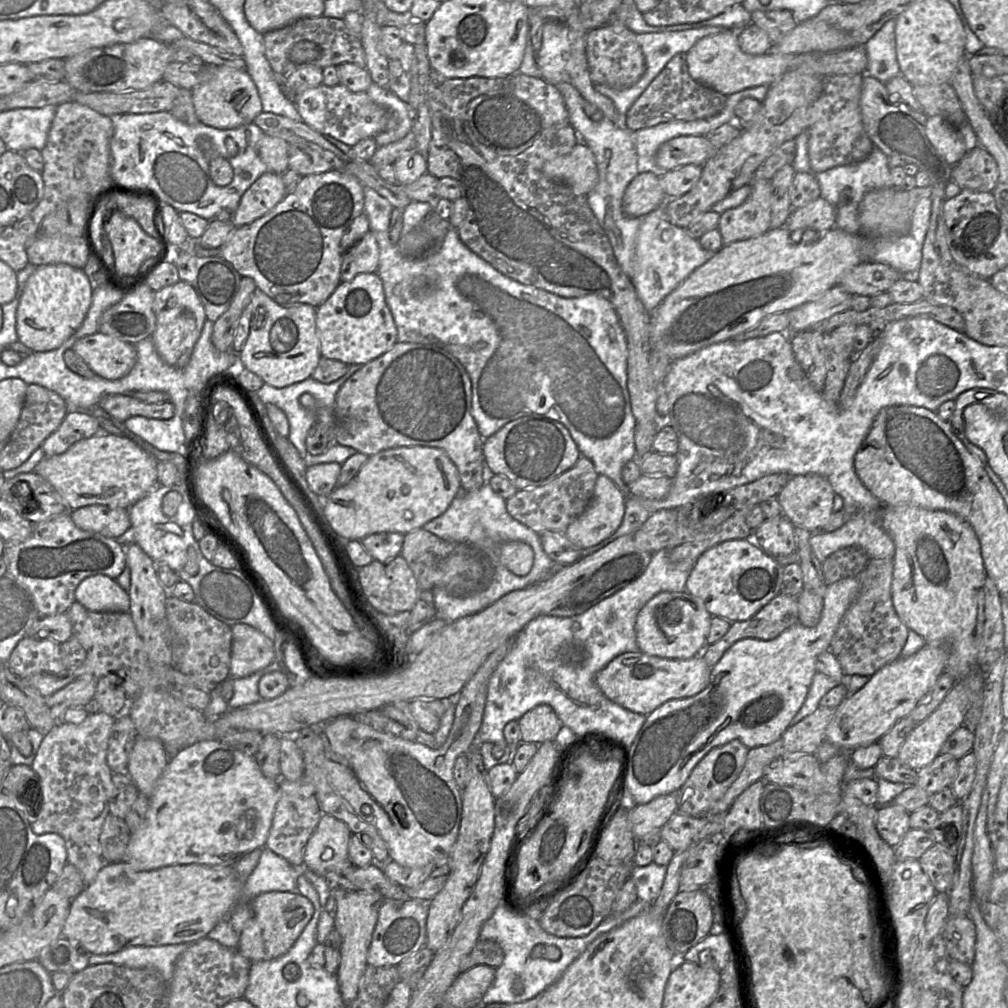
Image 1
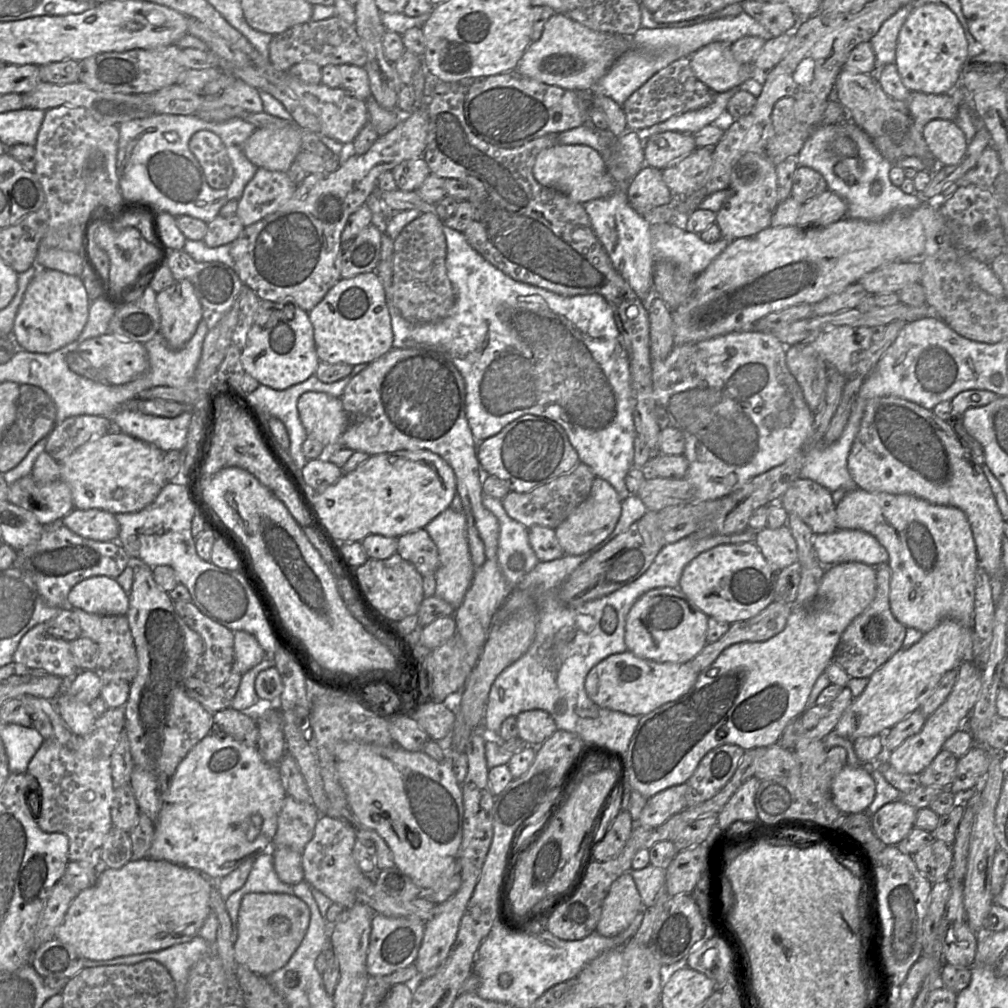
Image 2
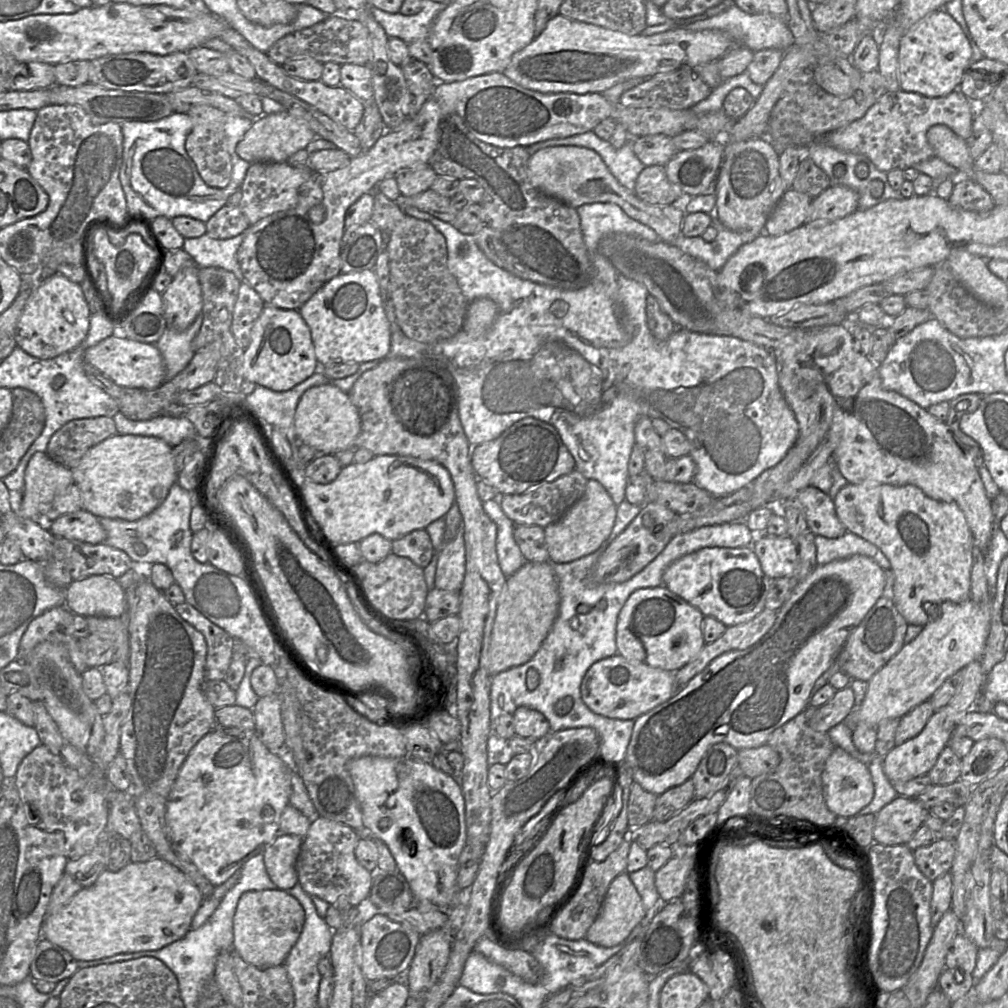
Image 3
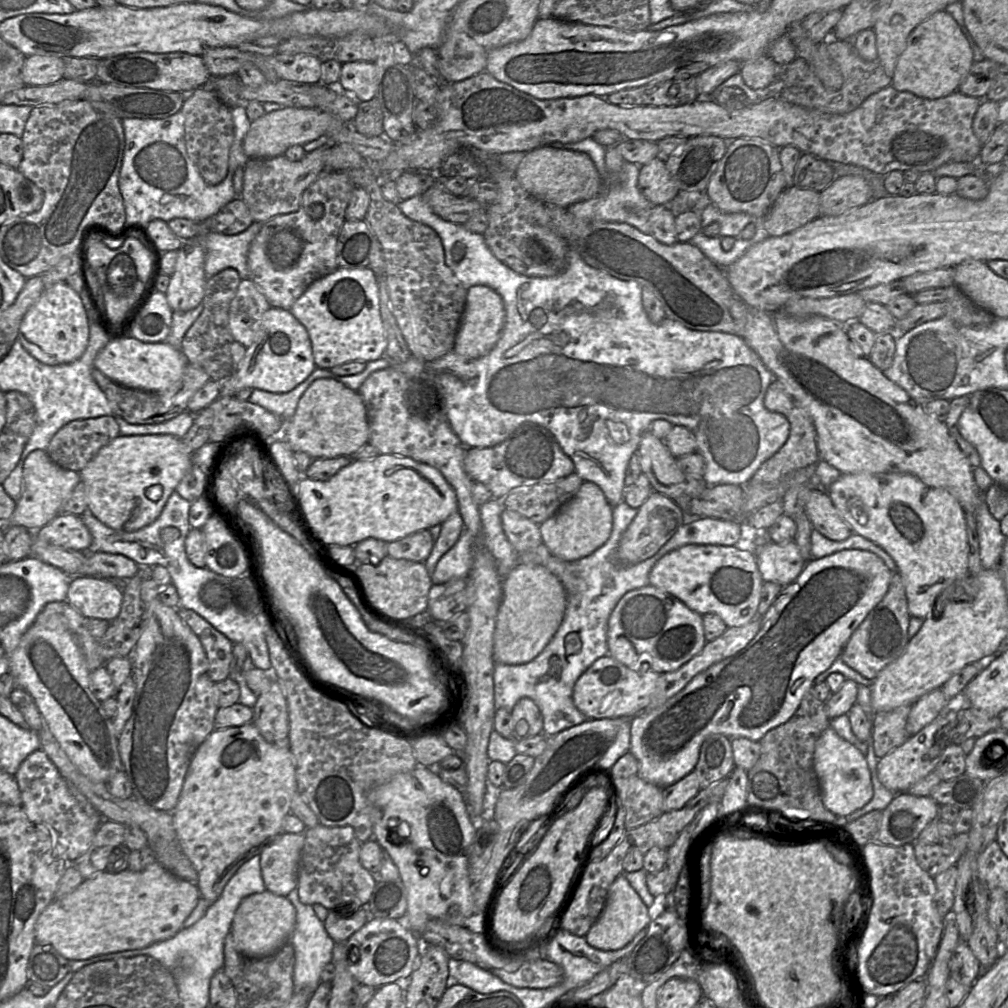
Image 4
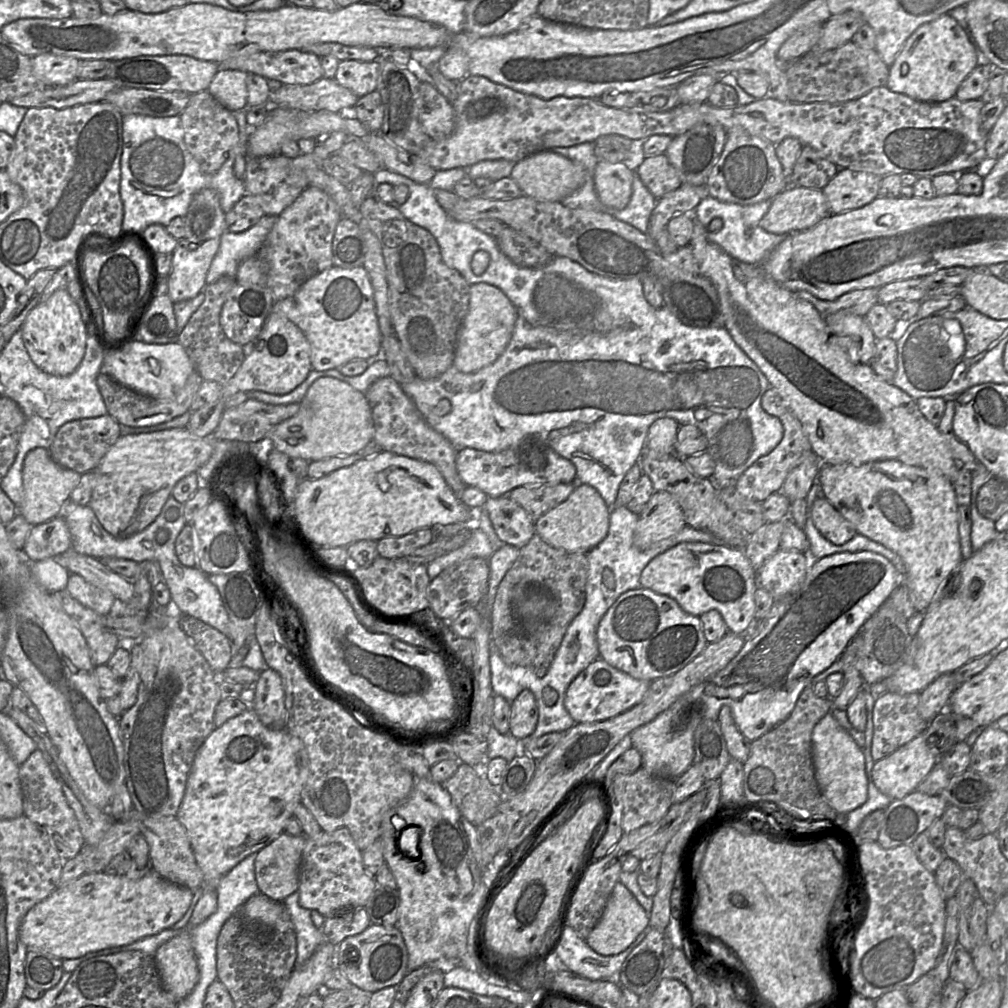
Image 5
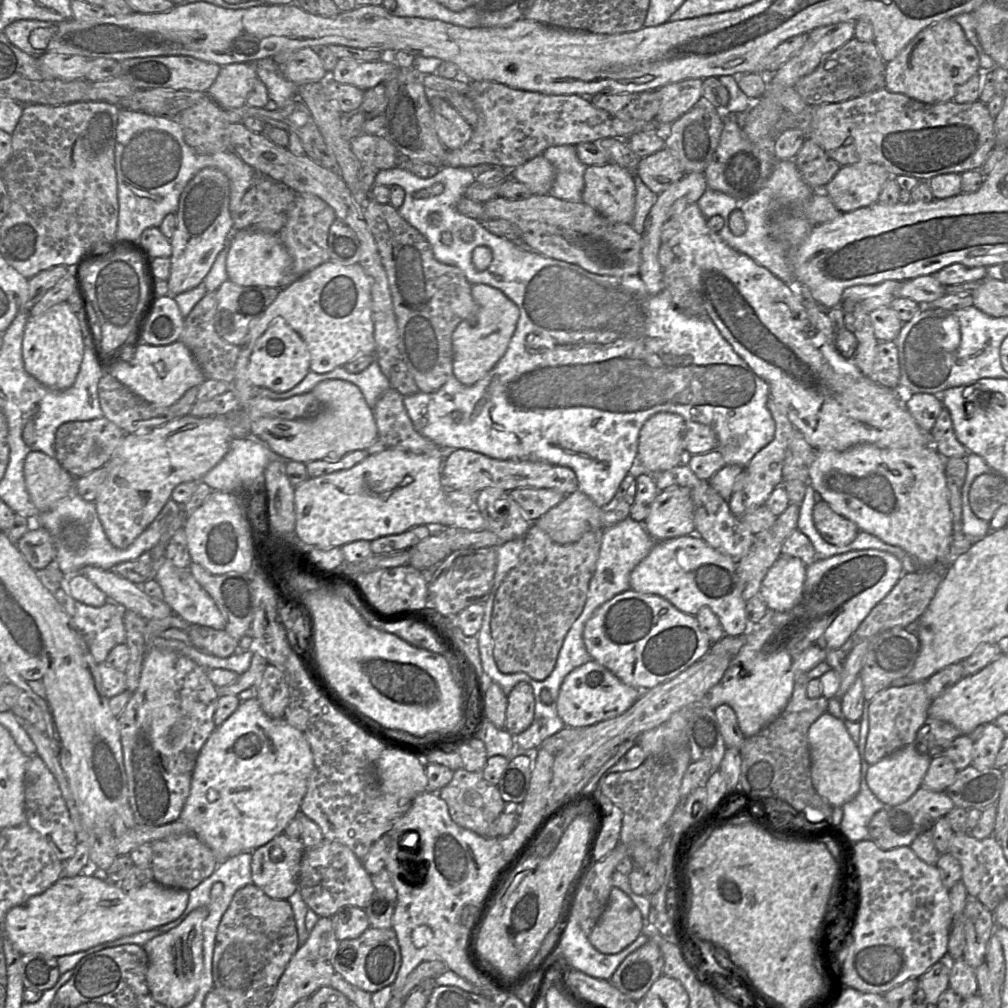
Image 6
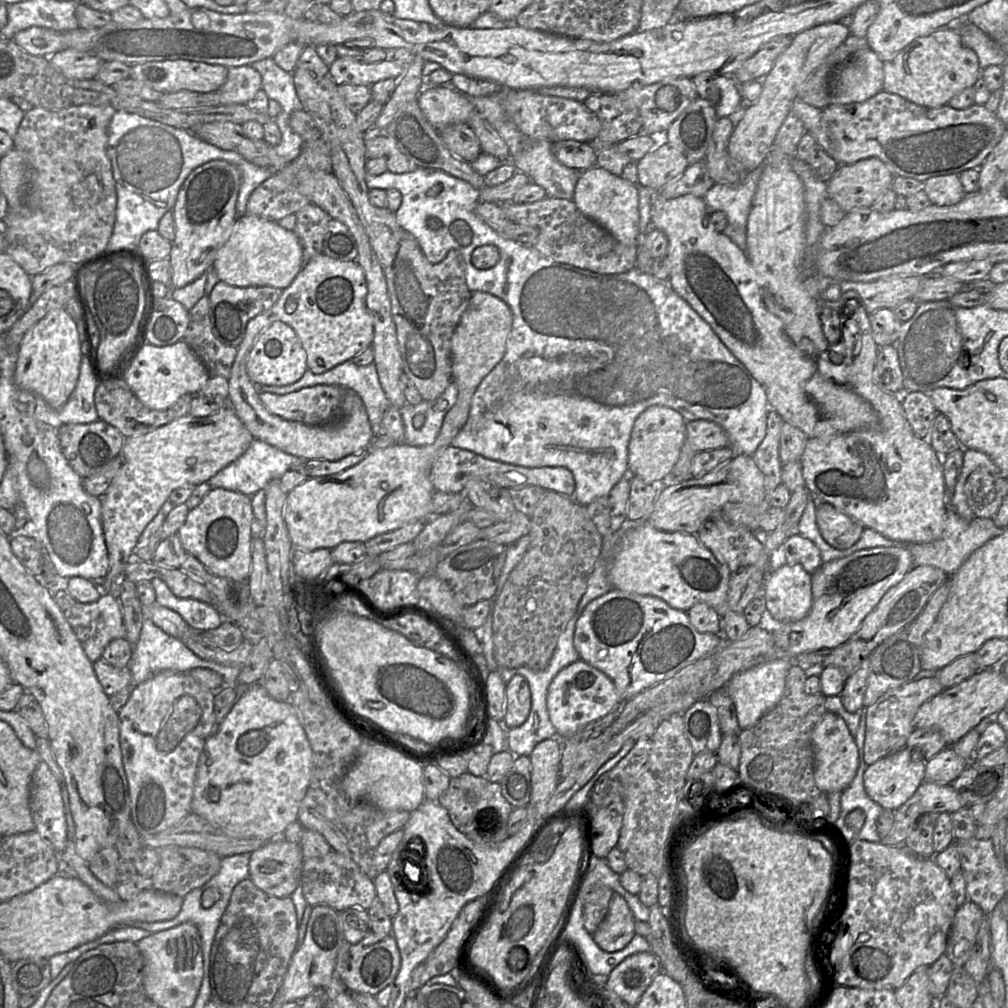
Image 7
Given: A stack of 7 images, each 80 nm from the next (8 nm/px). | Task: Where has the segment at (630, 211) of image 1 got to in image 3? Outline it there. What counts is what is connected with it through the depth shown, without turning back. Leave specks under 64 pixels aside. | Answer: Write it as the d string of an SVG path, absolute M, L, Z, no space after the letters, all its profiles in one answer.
M654 165L645 167L639 174L634 194L643 202L653 206L672 205L680 191L668 180L665 167Z

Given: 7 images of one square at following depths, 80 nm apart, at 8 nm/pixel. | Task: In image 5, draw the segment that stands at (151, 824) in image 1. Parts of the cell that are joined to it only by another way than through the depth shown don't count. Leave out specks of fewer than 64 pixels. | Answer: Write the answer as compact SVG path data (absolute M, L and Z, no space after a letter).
M249 707L241 714L229 719L222 726L215 728L208 738L204 741L202 746L197 751L191 771L189 773L185 794L180 805L180 808L176 814L176 818L185 828L188 838L191 843L191 847L199 865L204 882L202 888L204 889L203 895L198 901L187 925L179 929L179 934L169 941L162 944L153 956L158 974L160 977L161 985L163 989L170 994L175 1000L180 1001L181 999L188 996L199 980L199 970L197 965L197 959L192 946L191 941L191 930L197 925L204 922L209 916L211 916L217 908L217 888L221 879L230 872L237 864L239 864L246 857L257 854L255 859L255 878L259 888L259 892L273 901L283 902L288 896L295 893L299 888L299 869L302 859L303 850L306 846L306 837L301 834L299 836L291 836L284 832L285 826L290 818L293 817L294 810L298 804L301 803L301 771L300 771L300 751L302 749L302 742L299 738L290 734L287 730L270 730L266 728L259 720L255 711Z

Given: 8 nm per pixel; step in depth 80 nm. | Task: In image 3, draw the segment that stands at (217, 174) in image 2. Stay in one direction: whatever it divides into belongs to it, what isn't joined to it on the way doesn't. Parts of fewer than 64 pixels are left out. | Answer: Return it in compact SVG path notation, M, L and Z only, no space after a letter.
M206 104L191 107L187 112L192 120L192 129L187 135L185 149L206 185L213 188L225 188L231 179L232 163L227 150L225 134L226 113Z

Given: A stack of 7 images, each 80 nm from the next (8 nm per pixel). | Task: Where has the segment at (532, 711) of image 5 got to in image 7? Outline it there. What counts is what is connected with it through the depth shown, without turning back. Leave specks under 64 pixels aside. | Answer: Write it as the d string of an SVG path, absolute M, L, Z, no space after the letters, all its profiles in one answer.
M514 675L505 688L505 715L503 725L506 729L521 726L528 718L531 709L531 692L527 680Z

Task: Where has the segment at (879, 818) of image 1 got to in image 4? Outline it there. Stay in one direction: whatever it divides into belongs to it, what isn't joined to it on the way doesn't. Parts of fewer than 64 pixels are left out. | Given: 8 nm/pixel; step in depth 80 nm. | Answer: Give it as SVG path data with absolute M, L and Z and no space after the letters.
M897 793L882 811L876 841L890 846L913 844L925 827L938 819L940 806L930 796Z

